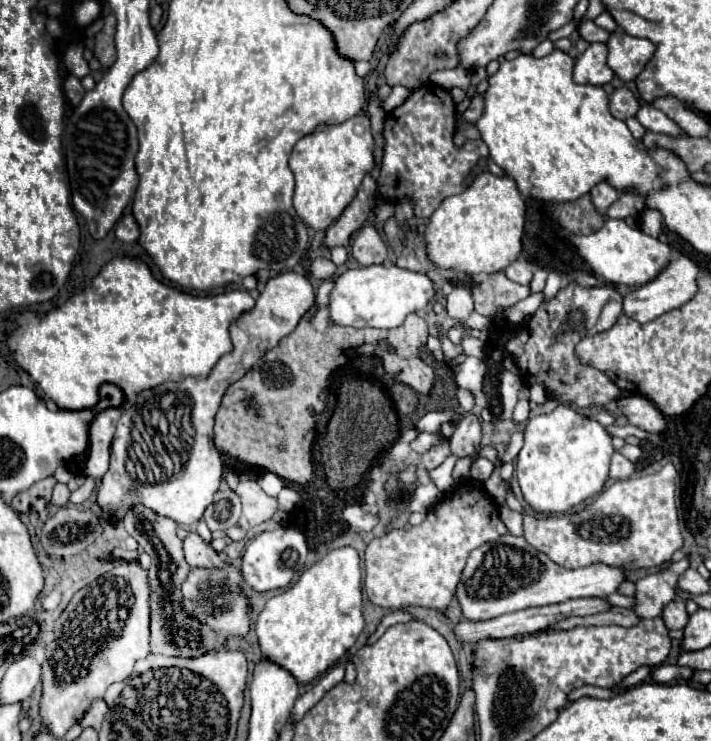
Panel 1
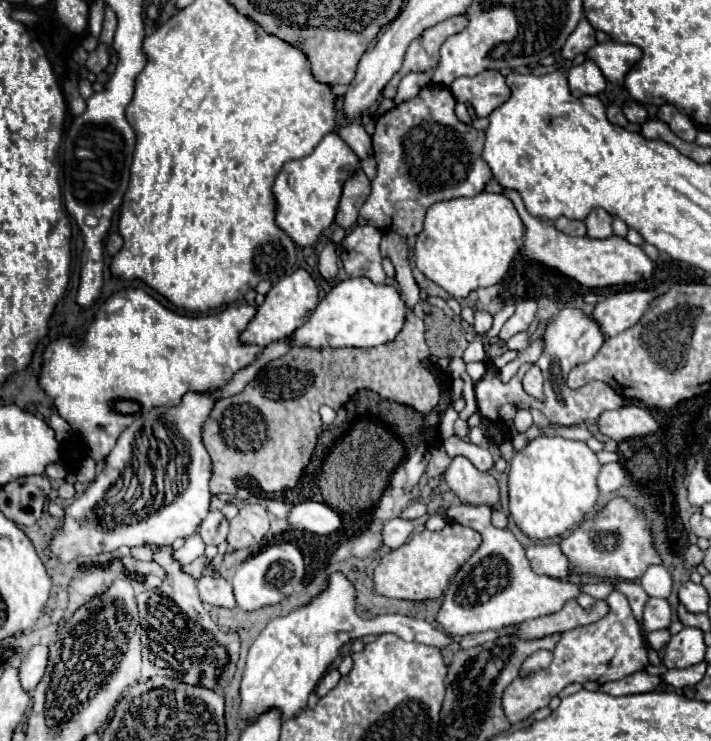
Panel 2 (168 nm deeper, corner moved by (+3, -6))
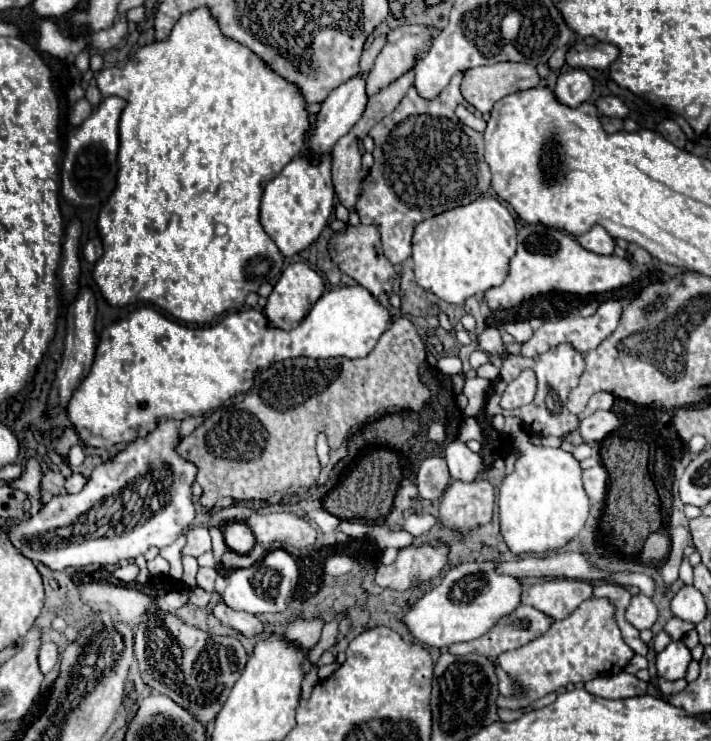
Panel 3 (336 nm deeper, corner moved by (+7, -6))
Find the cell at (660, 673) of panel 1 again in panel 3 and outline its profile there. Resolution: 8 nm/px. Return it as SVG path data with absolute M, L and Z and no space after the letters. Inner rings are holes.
M620 672L610 678L596 678L594 682L586 682L584 688L600 698L628 698L628 696L640 696L646 694L648 684L638 680L634 674Z

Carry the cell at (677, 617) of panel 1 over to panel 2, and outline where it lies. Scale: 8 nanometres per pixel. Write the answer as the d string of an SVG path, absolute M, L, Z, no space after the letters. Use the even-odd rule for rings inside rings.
M650 598L646 602L644 620L642 620L646 632L668 628L670 620L672 620L672 610L670 610L670 604L666 600L662 600L662 598Z

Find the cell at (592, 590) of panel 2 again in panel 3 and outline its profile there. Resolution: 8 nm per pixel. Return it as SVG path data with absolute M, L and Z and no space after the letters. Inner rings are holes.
M548 580L522 590L522 602L538 608L552 620L564 620L592 594L592 584L582 580Z

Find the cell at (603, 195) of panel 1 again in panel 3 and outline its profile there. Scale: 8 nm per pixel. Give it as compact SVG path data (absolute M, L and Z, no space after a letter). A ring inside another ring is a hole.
M594 226L586 234L578 236L578 242L580 242L582 248L586 248L594 254L602 254L602 256L612 254L614 248L616 248L616 242L610 238L610 234L602 226Z

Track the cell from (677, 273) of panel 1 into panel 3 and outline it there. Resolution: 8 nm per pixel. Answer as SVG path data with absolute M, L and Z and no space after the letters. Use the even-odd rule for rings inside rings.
M606 300L604 304L600 304L598 312L596 312L594 316L590 316L590 318L582 318L582 316L570 314L570 316L558 318L556 322L544 322L544 324L534 332L534 336L532 336L526 344L522 344L522 356L536 358L536 356L544 354L546 350L556 348L558 344L570 344L570 346L574 346L574 348L576 348L578 352L582 352L582 354L584 354L584 352L590 352L590 350L594 350L602 340L606 340L606 338L614 332L614 328L616 328L618 322L620 322L620 312L622 312L620 302L616 302L616 300Z

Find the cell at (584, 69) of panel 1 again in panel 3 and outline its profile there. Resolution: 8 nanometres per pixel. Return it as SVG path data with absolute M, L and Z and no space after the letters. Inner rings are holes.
M570 70L558 76L556 80L556 88L554 88L554 96L558 102L576 108L582 102L586 102L592 94L592 78L588 76L586 70Z

